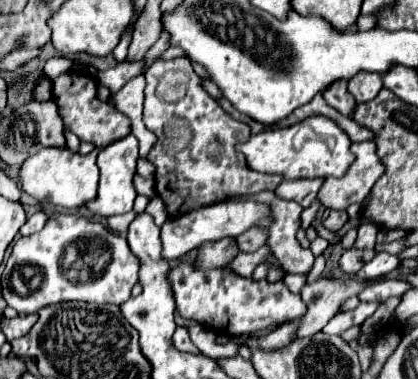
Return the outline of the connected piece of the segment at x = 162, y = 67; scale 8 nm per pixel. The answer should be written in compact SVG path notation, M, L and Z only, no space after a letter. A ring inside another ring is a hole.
M159 59L145 73L145 107L143 107L143 123L149 131L157 135L157 143L149 153L149 161L157 167L157 195L165 201L171 215L185 215L185 211L193 211L193 207L203 207L209 203L223 201L231 195L253 195L263 189L275 191L281 183L277 175L261 175L257 171L249 171L245 167L245 157L237 153L235 145L249 139L251 129L247 123L235 121L229 113L221 109L221 105L199 85L199 75L195 75L191 63L187 59ZM181 69L189 73L191 81L187 87L187 95L177 103L165 103L155 95L155 87L163 71Z

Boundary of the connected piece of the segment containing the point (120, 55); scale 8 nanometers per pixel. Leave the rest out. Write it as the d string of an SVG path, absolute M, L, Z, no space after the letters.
M129 27L125 30L125 33L123 33L123 37L121 38L121 41L117 45L117 47L113 50L113 56L116 59L118 63L125 61L127 53L128 53L128 47L130 45L132 35L133 35L133 27Z

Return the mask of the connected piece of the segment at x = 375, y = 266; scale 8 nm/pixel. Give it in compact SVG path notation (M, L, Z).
M377 253L373 261L369 261L357 275L361 279L375 279L375 277L381 277L381 275L387 275L391 273L393 269L399 267L399 259L397 255L391 255L391 253Z

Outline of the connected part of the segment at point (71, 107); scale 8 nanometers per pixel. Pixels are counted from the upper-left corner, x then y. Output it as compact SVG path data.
M67 71L61 77L53 81L53 99L59 105L59 111L63 115L63 123L81 139L93 143L97 149L103 149L111 145L113 141L123 139L131 133L131 121L129 117L121 115L117 109L113 109L107 101L97 99L97 83L81 73Z

